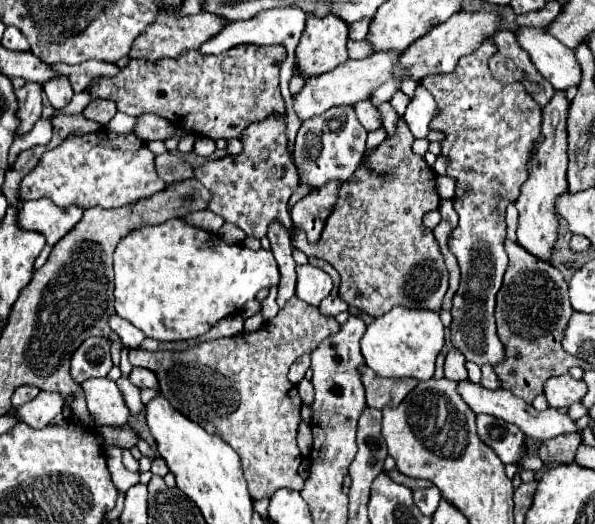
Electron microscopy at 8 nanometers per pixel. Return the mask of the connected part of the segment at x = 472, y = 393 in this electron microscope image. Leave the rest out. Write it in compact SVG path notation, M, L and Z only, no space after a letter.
M469 379L465 381L459 381L457 383L457 393L461 395L461 399L475 411L475 413L487 413L487 415L493 415L493 417L499 417L507 423L513 423L517 425L525 437L533 437L533 439L539 439L539 441L545 441L545 439L551 439L551 437L557 437L561 433L573 433L573 431L579 431L575 427L575 421L569 419L567 415L559 413L557 409L545 409L545 411L537 411L533 405L525 403L523 399L515 397L511 391L505 391L505 389L487 389L483 387L481 383L471 383Z

